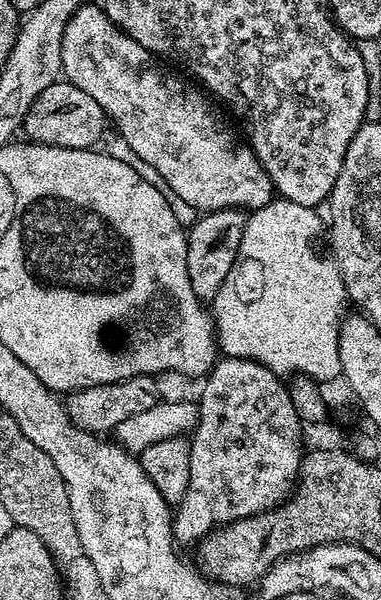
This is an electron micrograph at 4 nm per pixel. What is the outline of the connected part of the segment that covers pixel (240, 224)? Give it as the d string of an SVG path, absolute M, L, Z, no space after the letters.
M240 209L212 210L196 218L199 219L187 230L185 268L189 268L189 284L193 284L193 296L197 296L200 303L211 304L217 292L221 292L221 284L225 284L229 268L233 268L241 236L247 227L248 215Z

